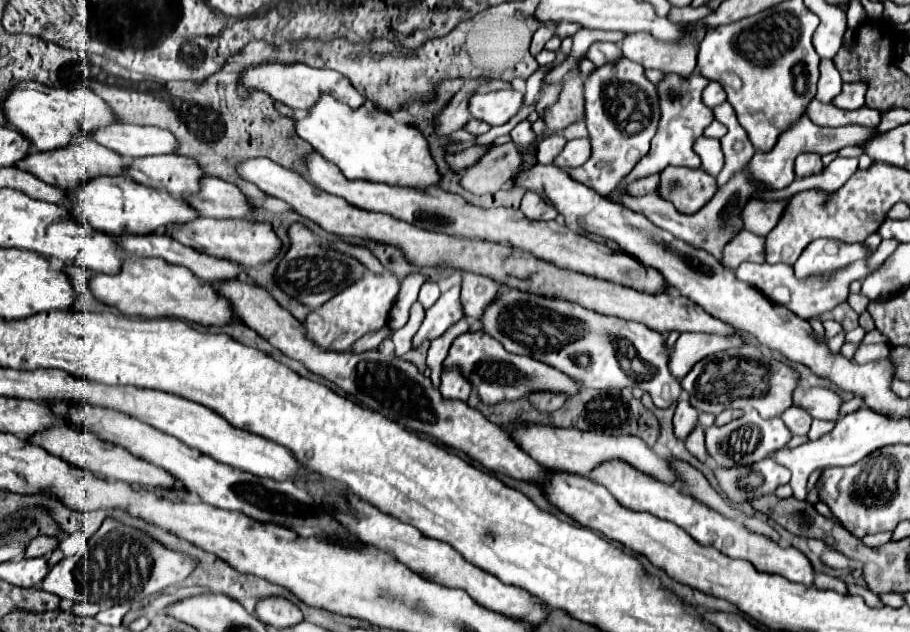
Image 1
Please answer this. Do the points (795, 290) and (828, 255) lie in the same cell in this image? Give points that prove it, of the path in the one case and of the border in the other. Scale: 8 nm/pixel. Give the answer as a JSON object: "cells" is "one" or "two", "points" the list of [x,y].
{"cells":"two","points":[[793,266],[795,276],[799,279],[808,277],[830,278],[833,277],[833,274],[845,269],[856,261],[867,260]]}

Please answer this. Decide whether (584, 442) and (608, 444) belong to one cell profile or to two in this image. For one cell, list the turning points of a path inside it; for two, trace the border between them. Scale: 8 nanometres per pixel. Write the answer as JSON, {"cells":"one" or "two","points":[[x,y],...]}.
{"cells":"one","points":[[595,449]]}

